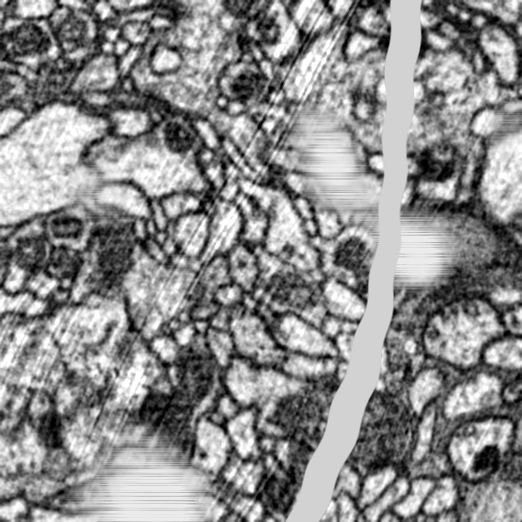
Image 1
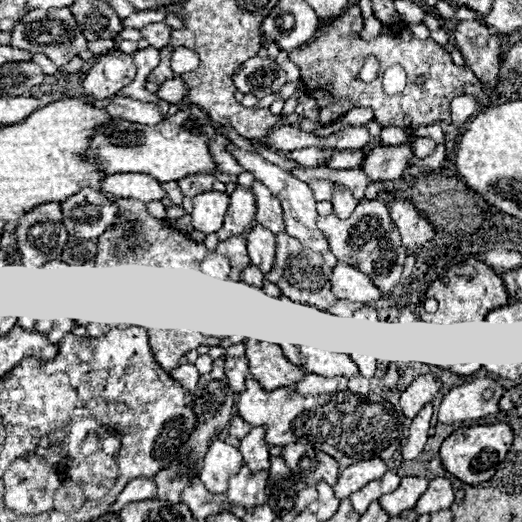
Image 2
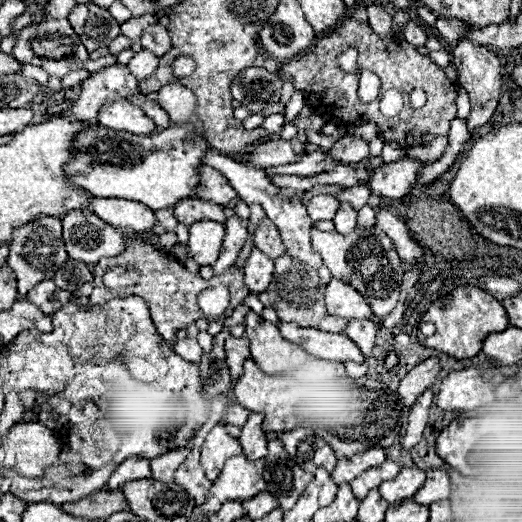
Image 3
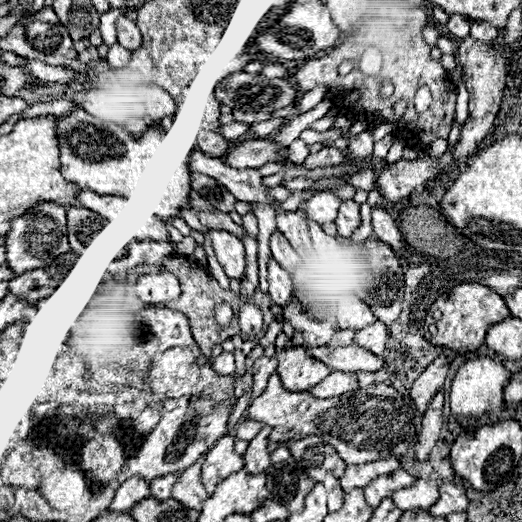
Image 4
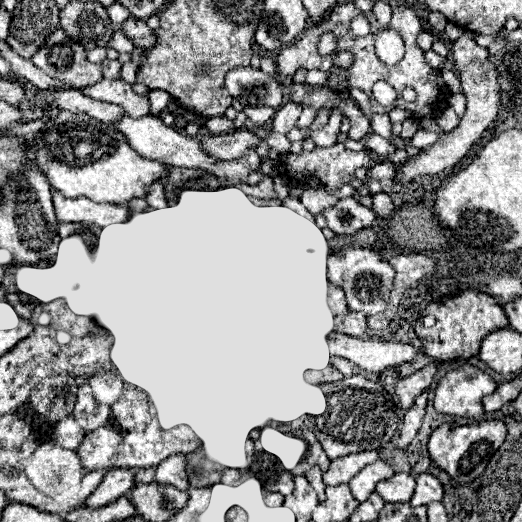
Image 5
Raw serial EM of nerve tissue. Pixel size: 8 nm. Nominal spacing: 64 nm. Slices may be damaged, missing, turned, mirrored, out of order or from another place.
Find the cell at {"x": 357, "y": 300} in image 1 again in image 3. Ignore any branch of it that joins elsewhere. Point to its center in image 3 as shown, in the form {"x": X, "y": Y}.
{"x": 341, "y": 300}

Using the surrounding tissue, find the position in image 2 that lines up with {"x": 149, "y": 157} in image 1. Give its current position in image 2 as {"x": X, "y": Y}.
{"x": 167, "y": 146}

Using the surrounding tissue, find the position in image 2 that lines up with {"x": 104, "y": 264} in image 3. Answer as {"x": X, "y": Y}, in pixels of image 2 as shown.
{"x": 105, "y": 238}

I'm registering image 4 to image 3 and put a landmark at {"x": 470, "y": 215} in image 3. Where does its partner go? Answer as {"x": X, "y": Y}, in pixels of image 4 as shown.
{"x": 467, "y": 224}

